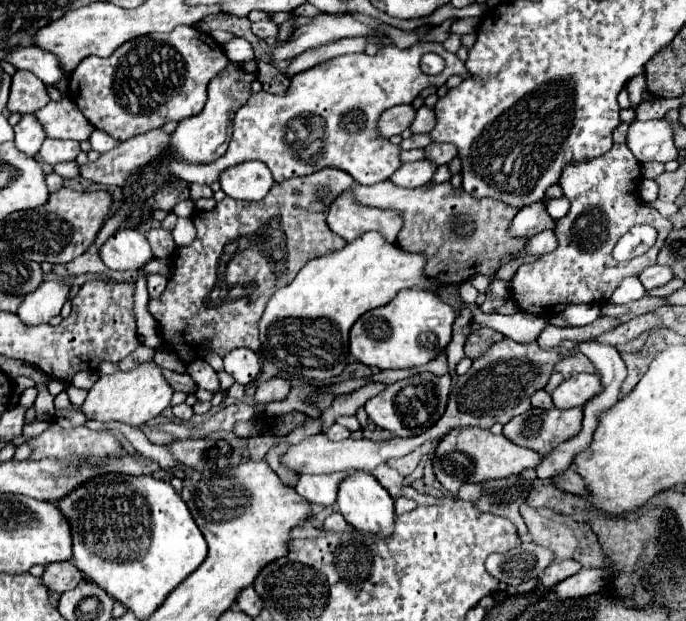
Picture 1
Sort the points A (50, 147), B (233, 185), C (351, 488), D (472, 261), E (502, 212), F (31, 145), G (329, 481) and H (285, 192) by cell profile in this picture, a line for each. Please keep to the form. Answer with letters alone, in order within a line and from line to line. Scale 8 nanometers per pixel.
A
B
C
D E
F
G
H

